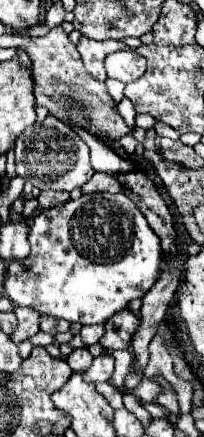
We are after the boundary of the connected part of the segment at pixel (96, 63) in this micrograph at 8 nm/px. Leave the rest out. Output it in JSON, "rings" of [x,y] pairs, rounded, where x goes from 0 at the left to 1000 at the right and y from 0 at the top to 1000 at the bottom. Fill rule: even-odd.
{"rings":[[[397,82],[387,101],[377,101],[377,114],[387,114],[397,133],[407,133],[407,146],[417,146],[426,165],[436,165],[466,183],[485,183],[485,188],[515,188],[515,183],[525,183],[525,165],[515,165],[515,156],[505,156],[505,137],[515,137],[534,124],[554,124],[554,119],[574,119],[574,114],[593,114],[593,110],[603,110],[603,105],[593,105],[593,96],[574,96],[574,92],[475,96],[475,92],[446,92],[446,87],[417,87],[417,82]]]}

